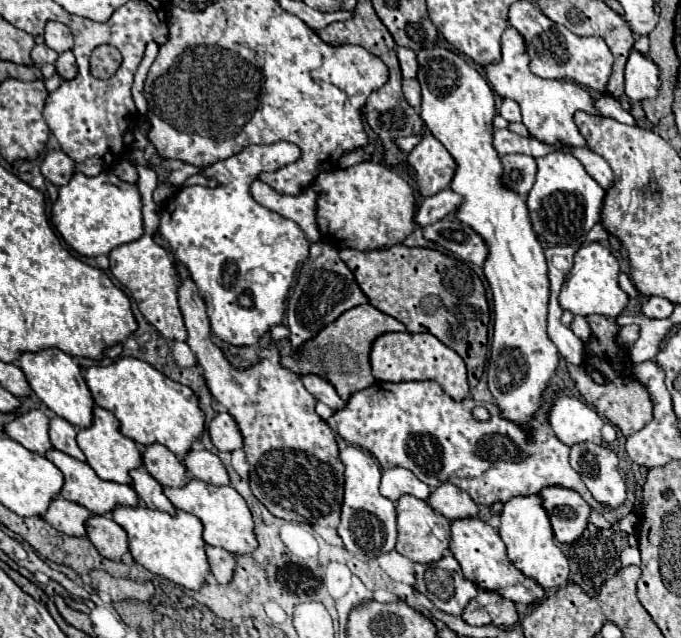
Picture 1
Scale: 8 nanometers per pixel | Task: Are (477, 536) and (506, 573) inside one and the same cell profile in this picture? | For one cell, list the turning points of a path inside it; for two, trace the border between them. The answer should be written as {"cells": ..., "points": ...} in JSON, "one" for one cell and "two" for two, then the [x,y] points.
{"cells":"one","points":[[498,569]]}

